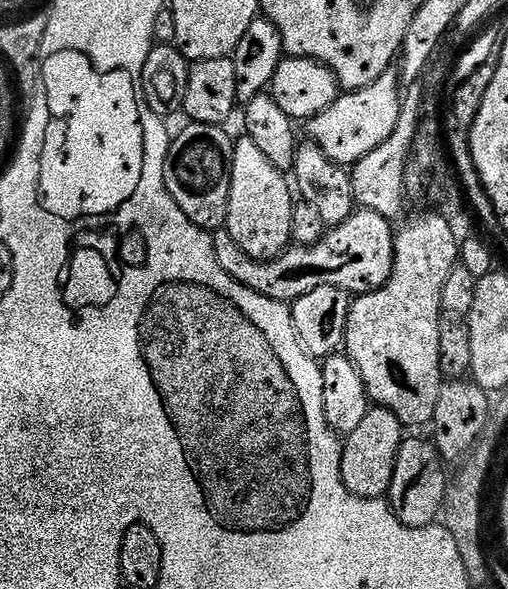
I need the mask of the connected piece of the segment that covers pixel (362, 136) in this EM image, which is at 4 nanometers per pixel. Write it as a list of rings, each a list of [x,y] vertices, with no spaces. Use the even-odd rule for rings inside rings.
[[[396,71],[384,72],[371,86],[363,86],[358,92],[342,91],[323,114],[319,114],[315,119],[308,121],[308,139],[315,141],[319,150],[331,158],[331,162],[342,166],[352,166],[358,164],[363,157],[371,154],[395,130],[399,122],[403,95],[401,96],[402,85],[399,83],[399,76]]]

